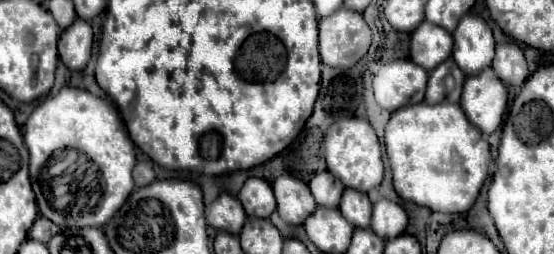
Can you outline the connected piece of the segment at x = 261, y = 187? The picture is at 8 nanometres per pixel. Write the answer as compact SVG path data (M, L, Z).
M249 177L239 191L239 201L249 217L269 217L275 211L275 197L271 191L271 183L265 179Z

